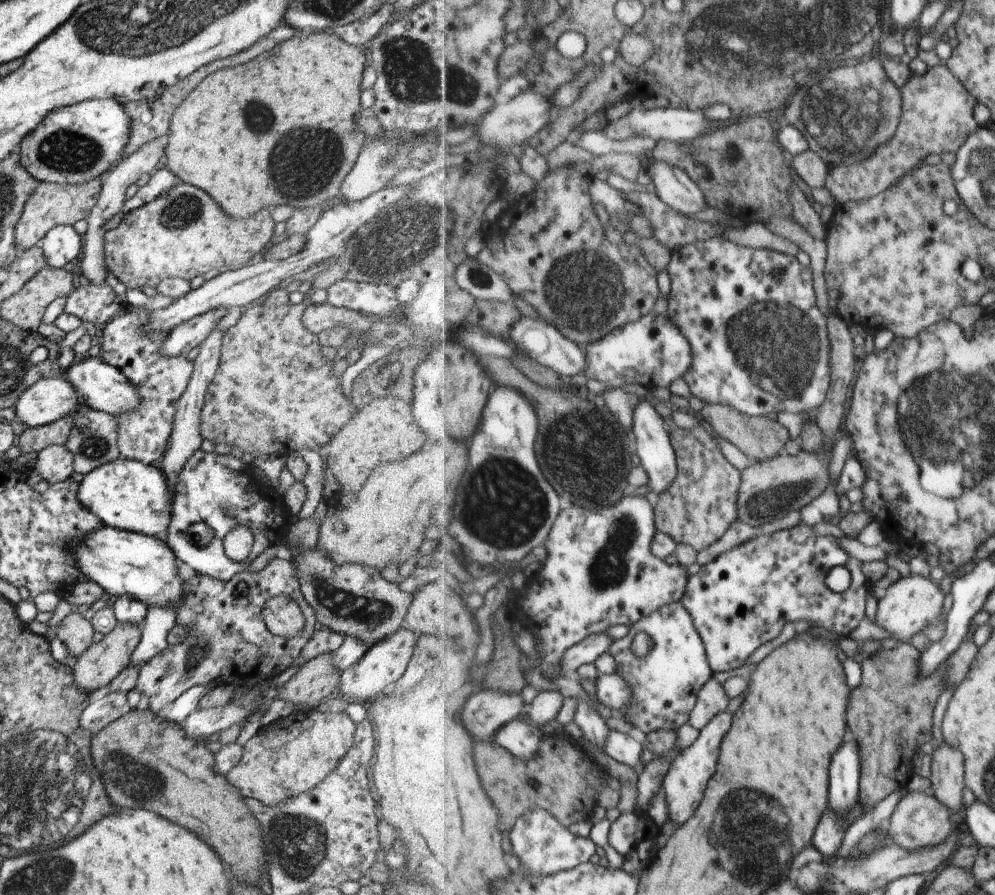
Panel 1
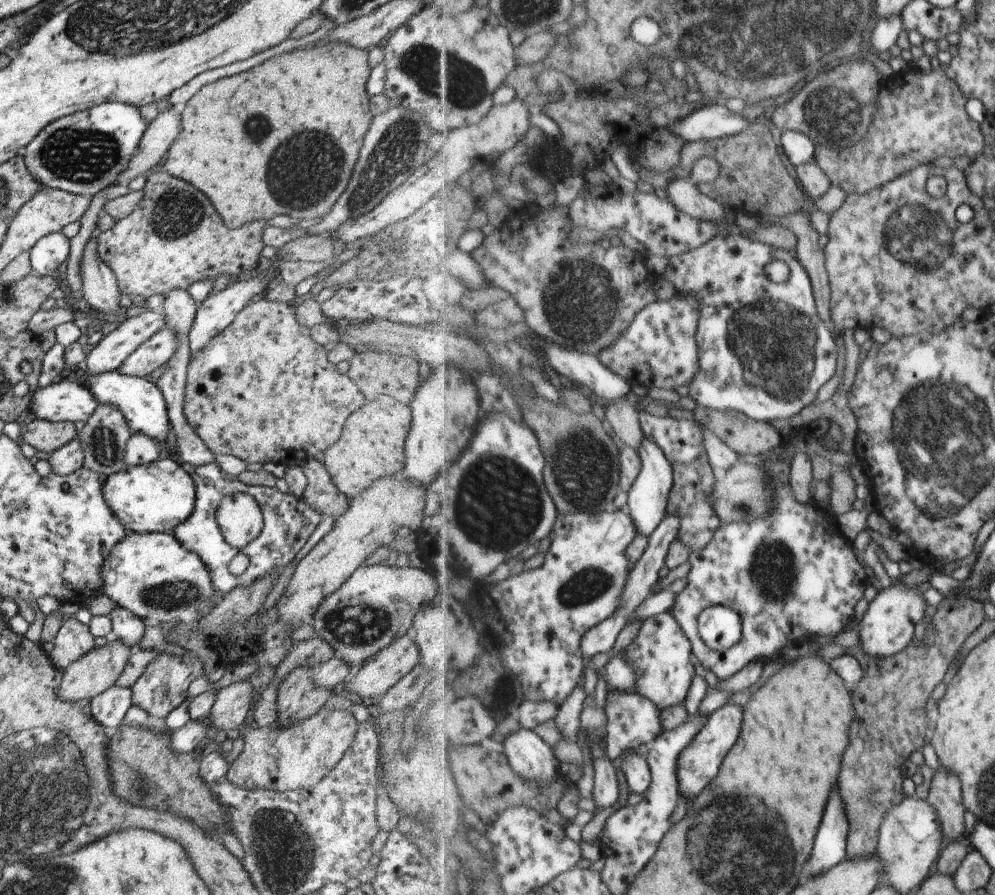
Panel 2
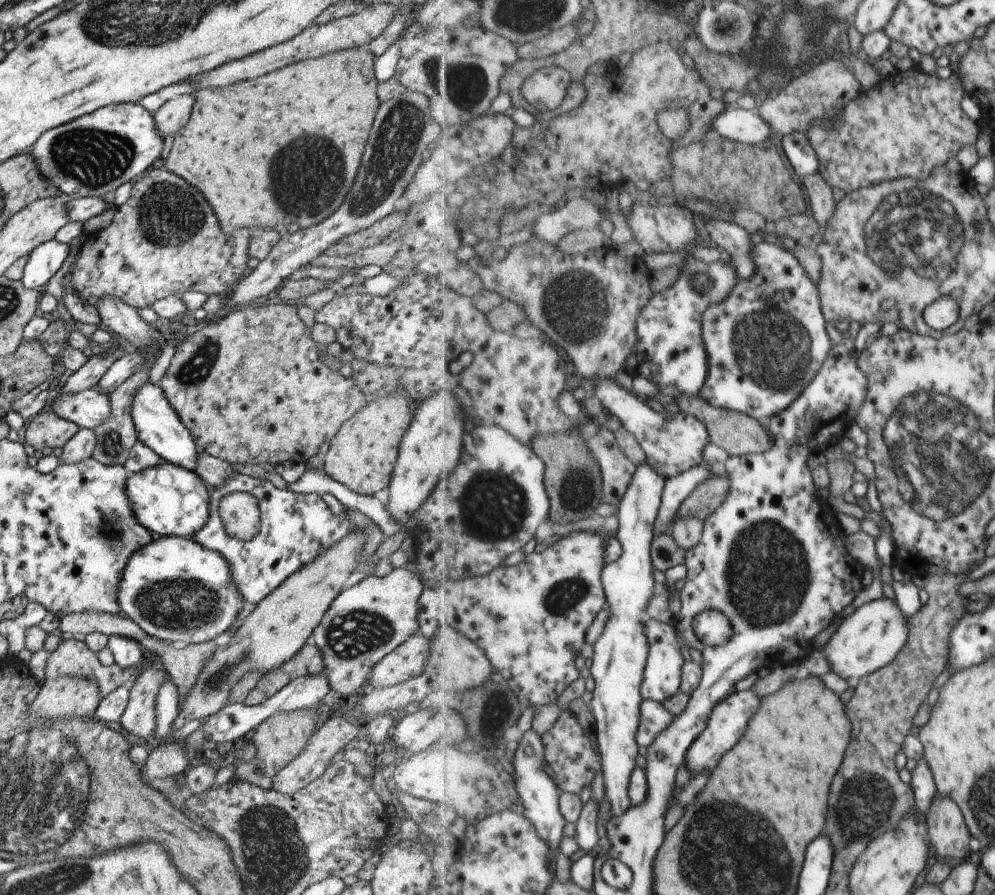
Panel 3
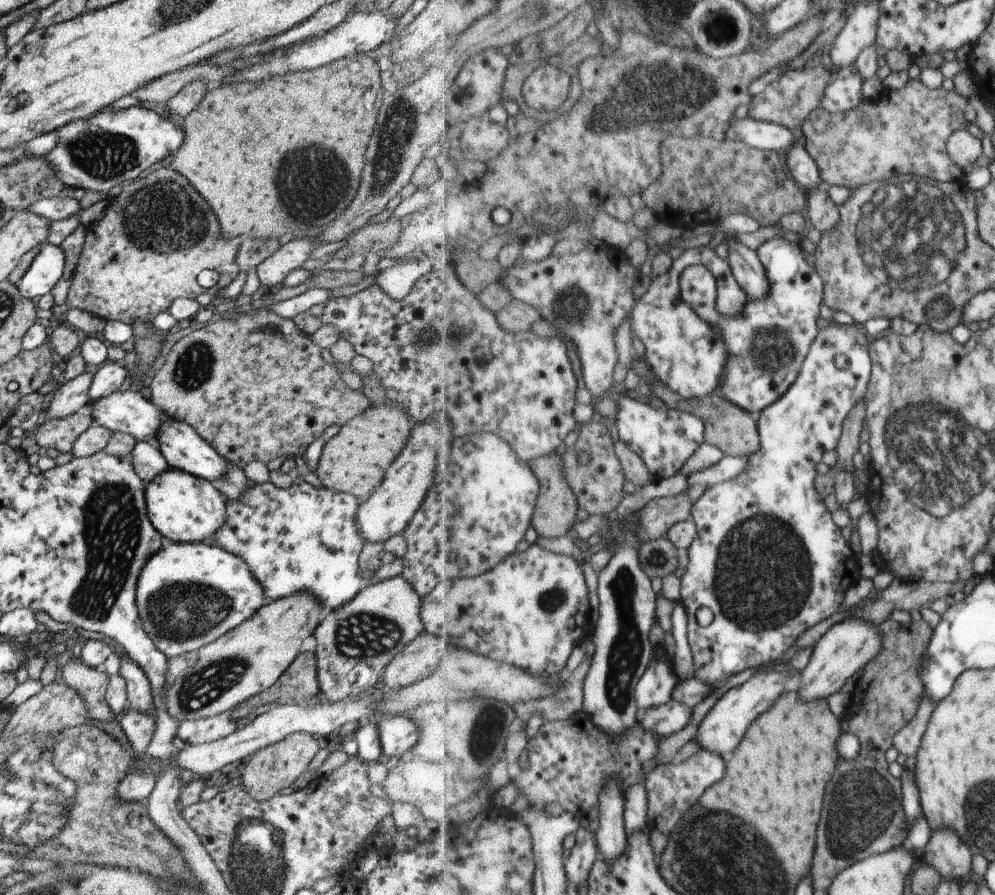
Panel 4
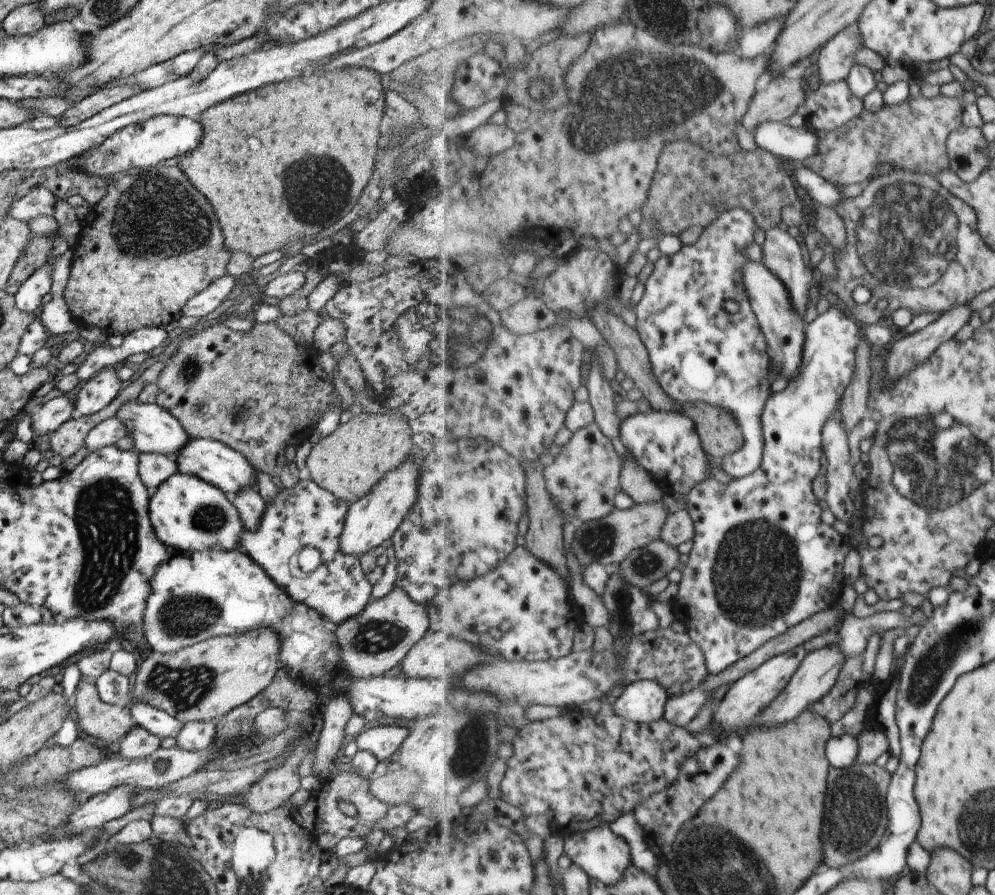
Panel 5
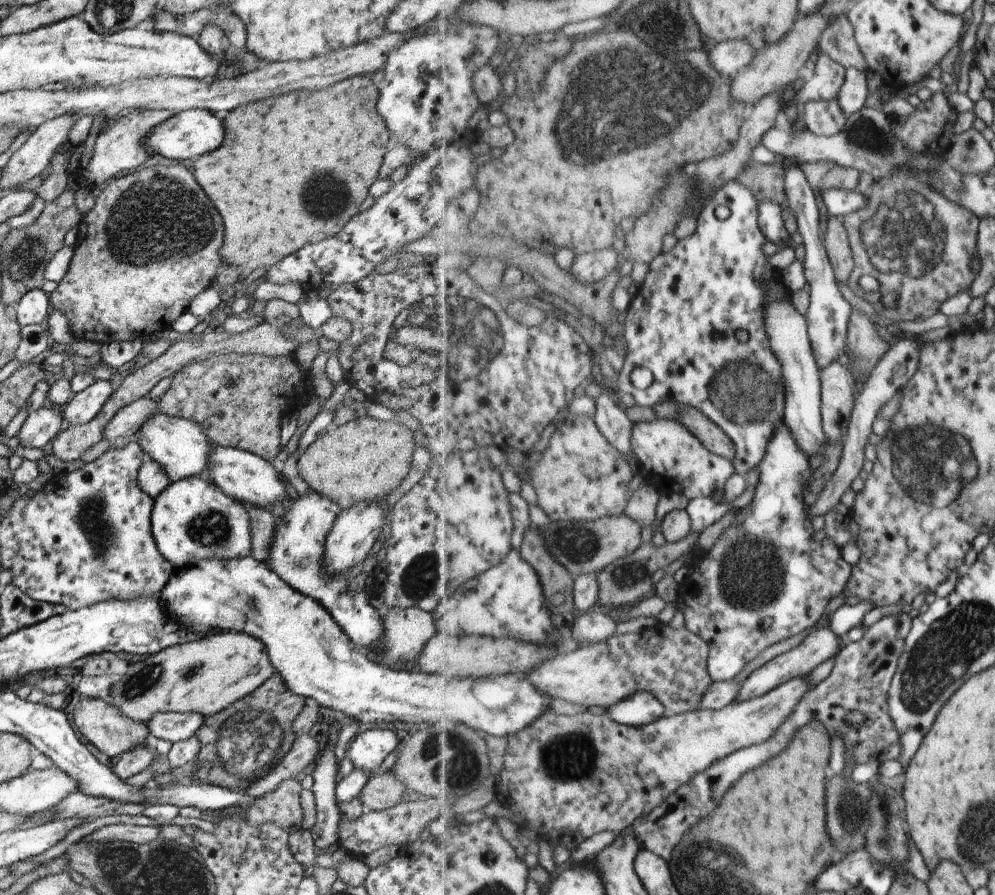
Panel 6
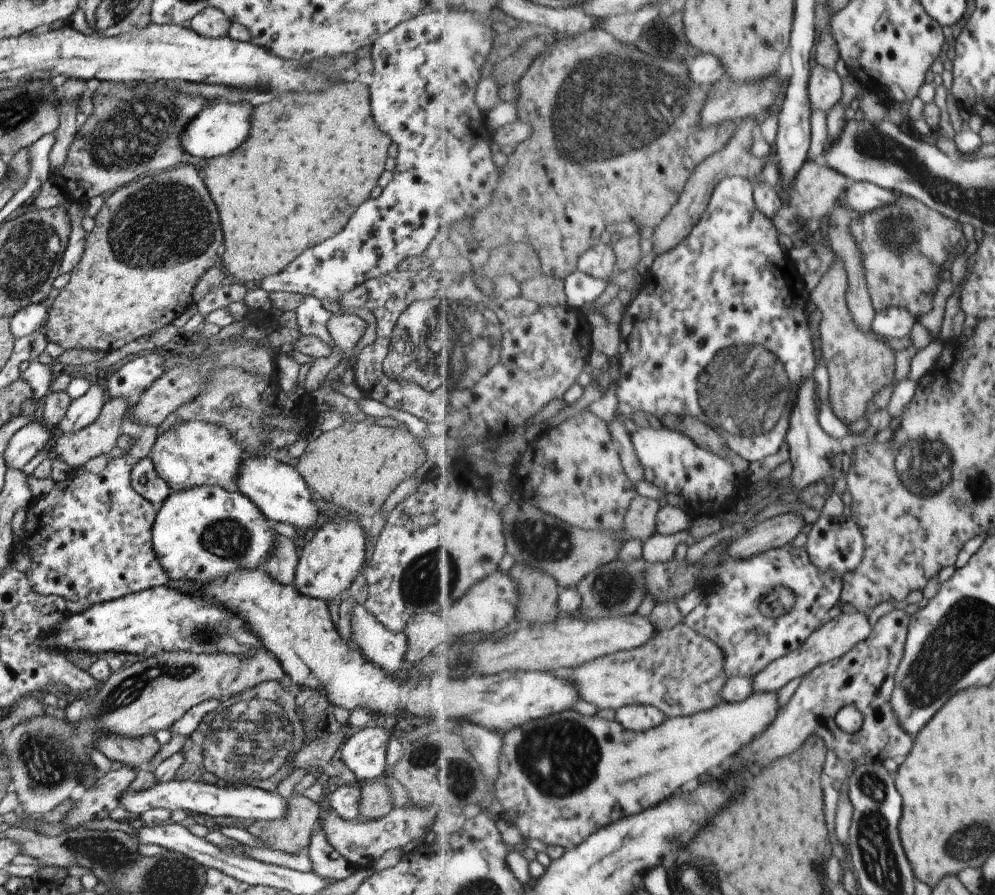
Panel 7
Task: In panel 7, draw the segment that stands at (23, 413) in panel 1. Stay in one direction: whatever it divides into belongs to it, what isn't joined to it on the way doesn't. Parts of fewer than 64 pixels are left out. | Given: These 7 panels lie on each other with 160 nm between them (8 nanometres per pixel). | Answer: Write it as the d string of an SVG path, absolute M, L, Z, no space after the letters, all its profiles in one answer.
M186 421L157 435L151 448L150 459L171 491L206 485L220 486L230 492L236 492L239 490L235 483L237 472L246 454L225 428L202 421Z

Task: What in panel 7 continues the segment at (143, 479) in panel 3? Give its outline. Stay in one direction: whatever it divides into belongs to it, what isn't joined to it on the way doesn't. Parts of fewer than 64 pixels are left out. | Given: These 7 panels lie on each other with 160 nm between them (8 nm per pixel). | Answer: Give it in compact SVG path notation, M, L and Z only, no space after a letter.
M201 486L183 491L171 491L157 510L153 522L153 549L162 568L172 580L190 580L196 583L225 577L236 569L263 568L263 562L275 547L276 531L273 523L239 490L230 492L220 486Z

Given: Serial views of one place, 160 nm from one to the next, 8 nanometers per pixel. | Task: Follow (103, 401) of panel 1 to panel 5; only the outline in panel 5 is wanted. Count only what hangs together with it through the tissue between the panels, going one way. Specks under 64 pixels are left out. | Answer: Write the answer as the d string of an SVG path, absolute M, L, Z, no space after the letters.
M190 439L174 459L180 473L198 476L201 480L206 480L206 482L218 486L229 497L238 494L246 486L250 486L250 488L255 488L256 486L257 469L252 466L248 458L218 440Z

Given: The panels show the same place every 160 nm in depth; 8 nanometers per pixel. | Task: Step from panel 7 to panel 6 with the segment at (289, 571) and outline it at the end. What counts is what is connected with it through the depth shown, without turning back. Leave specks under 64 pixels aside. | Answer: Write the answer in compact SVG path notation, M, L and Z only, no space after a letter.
M245 504L249 512L252 535L252 555L256 561L267 562L277 520L270 509Z

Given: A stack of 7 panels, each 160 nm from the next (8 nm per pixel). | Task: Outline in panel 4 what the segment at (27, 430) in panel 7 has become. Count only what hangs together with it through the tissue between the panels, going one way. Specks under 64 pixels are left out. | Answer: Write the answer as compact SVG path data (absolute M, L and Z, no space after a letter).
M89 367L76 378L62 379L52 391L52 400L48 404L49 408L42 415L43 419L61 419L85 407L90 402L89 388L92 377L93 369Z

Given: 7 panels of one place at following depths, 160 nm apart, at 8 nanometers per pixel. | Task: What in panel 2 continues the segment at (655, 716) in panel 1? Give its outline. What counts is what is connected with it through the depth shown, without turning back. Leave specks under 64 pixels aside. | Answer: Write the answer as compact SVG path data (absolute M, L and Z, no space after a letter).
M674 610L646 619L634 641L626 648L627 660L637 671L636 690L665 711L684 705L698 677L694 664L695 648Z

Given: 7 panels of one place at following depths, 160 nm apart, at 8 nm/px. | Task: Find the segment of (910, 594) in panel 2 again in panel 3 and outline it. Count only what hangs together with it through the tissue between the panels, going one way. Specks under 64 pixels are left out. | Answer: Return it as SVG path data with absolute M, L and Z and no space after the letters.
M882 597L866 603L854 614L841 621L838 632L826 647L826 654L834 665L834 673L855 682L861 676L868 676L887 667L907 647L911 636L910 617L896 599Z

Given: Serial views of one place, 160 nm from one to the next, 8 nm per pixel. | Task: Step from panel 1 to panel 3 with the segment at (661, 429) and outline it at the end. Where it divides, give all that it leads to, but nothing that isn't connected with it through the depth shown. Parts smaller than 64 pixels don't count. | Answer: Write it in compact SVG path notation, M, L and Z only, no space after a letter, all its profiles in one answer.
M649 460L639 466L633 483L619 506L621 527L616 536L624 545L624 556L618 562L608 563L603 572L603 583L609 598L608 607L613 615L606 632L594 646L591 675L596 680L596 687L591 709L597 720L596 736L603 759L606 794L612 804L612 817L626 814L634 805L631 784L640 754L637 736L645 699L643 682L651 655L646 620L649 604L658 592L654 580L656 566L653 559L654 542L657 537L655 526L663 508L667 484L668 478Z

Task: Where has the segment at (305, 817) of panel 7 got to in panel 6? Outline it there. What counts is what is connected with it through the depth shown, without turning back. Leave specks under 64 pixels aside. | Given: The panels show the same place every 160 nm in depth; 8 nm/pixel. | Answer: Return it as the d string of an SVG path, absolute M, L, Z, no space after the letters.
M296 778L284 780L273 792L251 801L246 808L247 821L253 826L274 821L288 832L300 830L303 821L300 804L302 790L301 782Z

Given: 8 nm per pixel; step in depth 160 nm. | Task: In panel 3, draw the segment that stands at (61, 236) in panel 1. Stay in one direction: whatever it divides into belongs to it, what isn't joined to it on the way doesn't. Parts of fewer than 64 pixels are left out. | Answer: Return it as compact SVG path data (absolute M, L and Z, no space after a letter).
M55 238L39 244L29 255L22 282L29 289L41 290L58 272L71 251L70 245Z

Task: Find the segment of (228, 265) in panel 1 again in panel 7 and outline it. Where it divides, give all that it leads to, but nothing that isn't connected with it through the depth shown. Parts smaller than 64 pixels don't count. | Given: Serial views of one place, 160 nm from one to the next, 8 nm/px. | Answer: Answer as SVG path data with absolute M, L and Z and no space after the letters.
M184 163L183 166L172 168L172 170L166 169L162 172L144 176L144 178L134 179L127 185L117 188L115 191L112 191L111 196L104 199L101 210L94 217L94 220L95 226L91 232L87 232L85 249L80 262L69 272L69 281L66 283L66 286L60 289L60 294L54 298L52 306L48 309L49 319L43 331L47 336L48 342L58 342L65 350L67 348L88 348L109 353L110 351L117 351L122 347L128 347L128 344L133 340L148 336L156 332L156 330L168 326L191 306L196 283L205 271L214 267L216 260L221 258L218 254L221 254L222 251L222 226L220 226L216 204L212 202L204 182L200 180L198 170L194 166L190 166L190 163Z

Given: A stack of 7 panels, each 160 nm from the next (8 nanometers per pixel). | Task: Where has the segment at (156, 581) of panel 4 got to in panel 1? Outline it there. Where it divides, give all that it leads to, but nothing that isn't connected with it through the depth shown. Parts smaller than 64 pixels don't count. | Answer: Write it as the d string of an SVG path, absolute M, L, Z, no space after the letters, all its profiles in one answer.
M103 525L74 544L71 556L85 578L99 584L105 590L108 599L128 595L145 602L147 606L176 607L183 597L185 582L178 576L179 562L166 540L160 537Z

